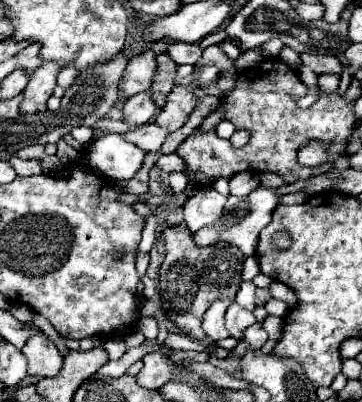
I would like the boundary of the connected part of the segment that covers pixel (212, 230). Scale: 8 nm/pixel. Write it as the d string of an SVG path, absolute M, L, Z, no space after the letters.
M256 188L254 192L250 192L246 198L238 198L238 196L228 196L226 204L224 204L224 212L220 216L218 222L200 228L198 232L194 232L194 244L204 248L204 246L214 246L218 242L226 242L232 244L236 248L240 248L246 256L252 256L256 252L256 244L258 244L258 234L264 226L270 224L272 220L272 212L278 204L278 194L270 188Z

